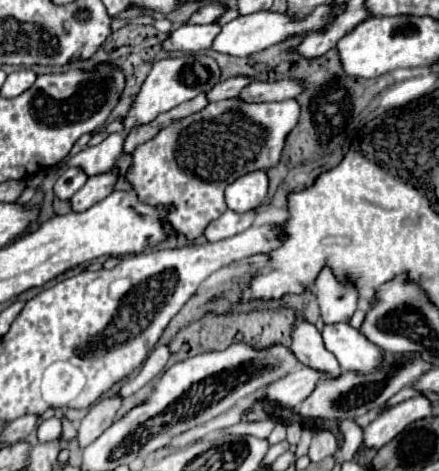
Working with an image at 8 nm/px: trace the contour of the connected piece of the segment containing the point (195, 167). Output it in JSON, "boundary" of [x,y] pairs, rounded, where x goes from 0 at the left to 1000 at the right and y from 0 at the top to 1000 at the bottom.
{"boundary":[[[515,208],[501,217],[478,217],[446,242],[433,242],[415,255],[401,255],[369,272],[346,297],[319,306],[296,323],[301,344],[287,365],[287,386],[314,412],[314,425],[342,437],[374,437],[383,450],[374,459],[374,476],[383,476],[396,497],[415,497],[428,510],[446,510],[465,497],[469,480],[515,450],[510,399],[528,391],[538,378],[583,365],[615,361],[638,348],[642,318],[656,285],[683,255],[683,221],[679,212],[642,212],[642,217],[556,217],[547,208]]]}

